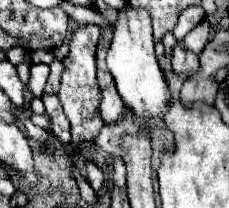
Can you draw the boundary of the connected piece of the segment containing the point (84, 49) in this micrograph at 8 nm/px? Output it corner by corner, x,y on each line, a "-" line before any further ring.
86,24
80,26
72,32
70,36
70,52
68,56
62,60
62,86
58,92
60,104
64,108
64,114
70,120
70,128
72,128
72,144
80,146
84,142
94,142
96,134
100,134
104,122
100,118
100,88
98,88
98,80
96,80
96,46
98,46
98,38
100,38
100,28
96,24

